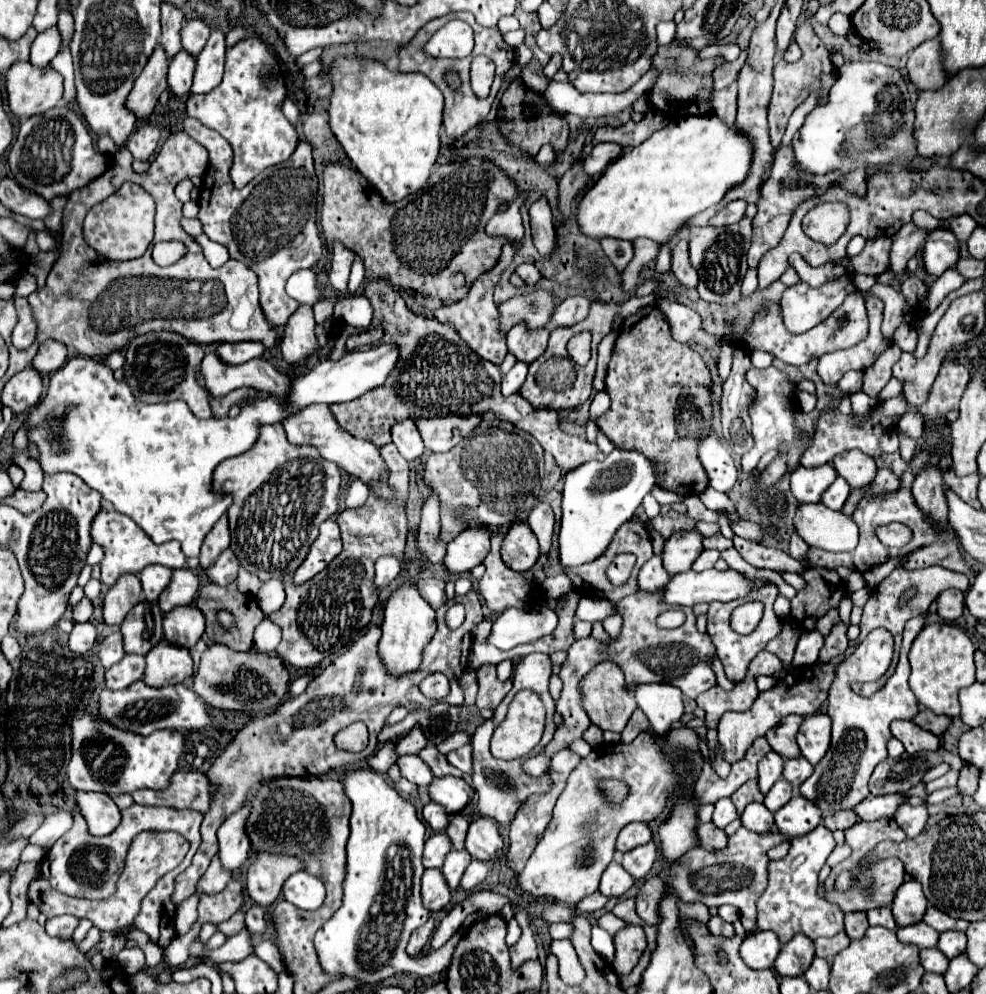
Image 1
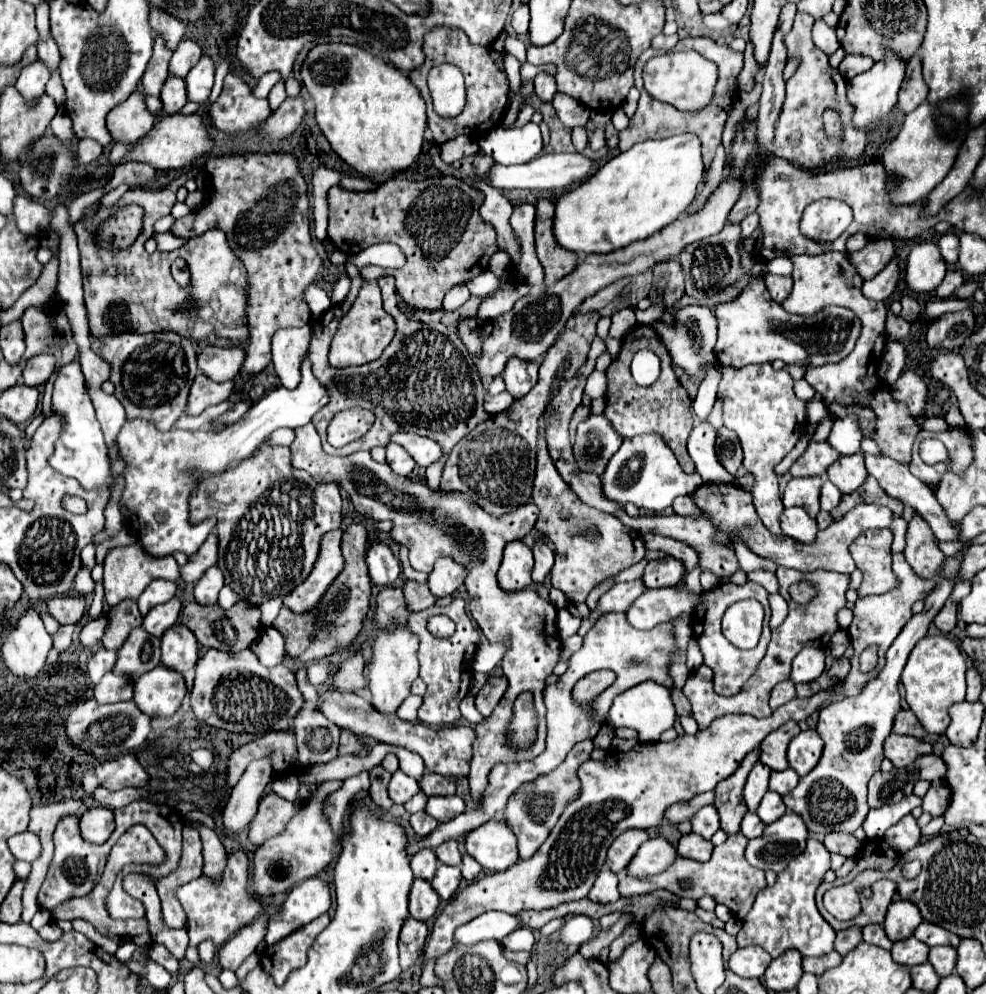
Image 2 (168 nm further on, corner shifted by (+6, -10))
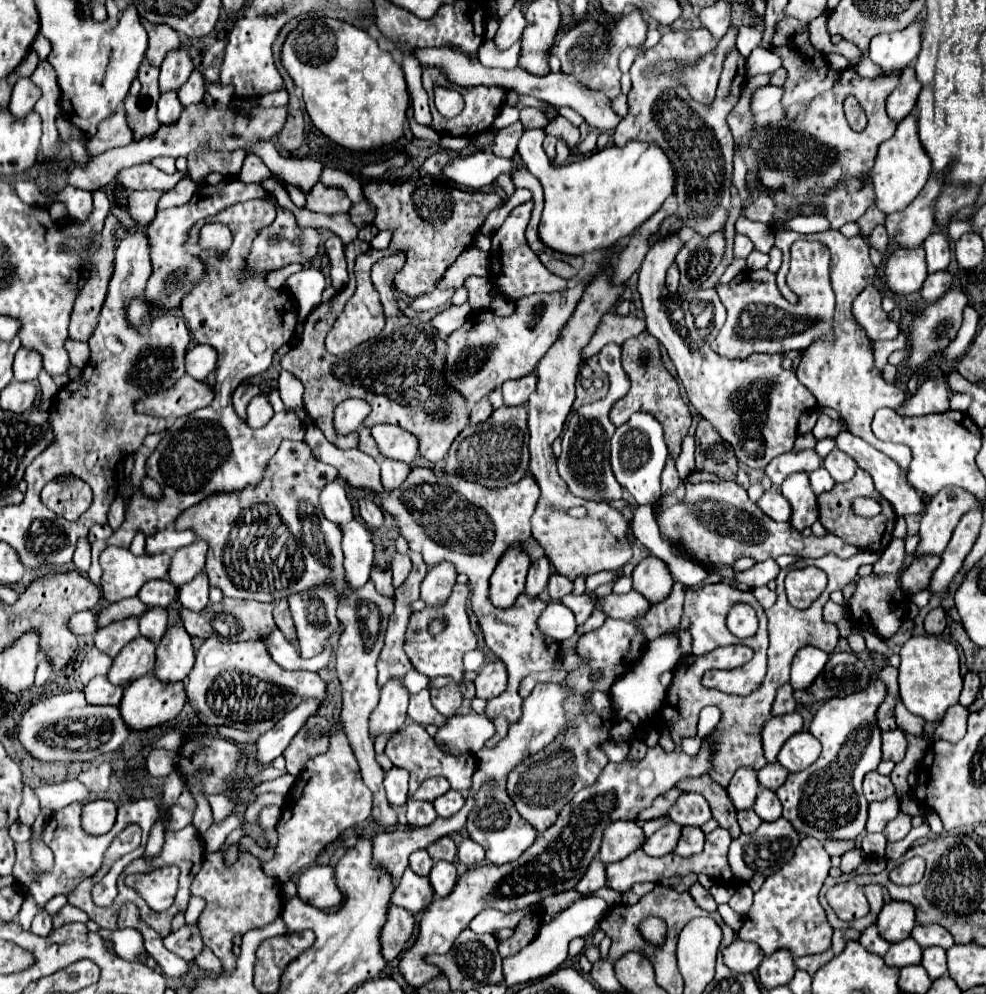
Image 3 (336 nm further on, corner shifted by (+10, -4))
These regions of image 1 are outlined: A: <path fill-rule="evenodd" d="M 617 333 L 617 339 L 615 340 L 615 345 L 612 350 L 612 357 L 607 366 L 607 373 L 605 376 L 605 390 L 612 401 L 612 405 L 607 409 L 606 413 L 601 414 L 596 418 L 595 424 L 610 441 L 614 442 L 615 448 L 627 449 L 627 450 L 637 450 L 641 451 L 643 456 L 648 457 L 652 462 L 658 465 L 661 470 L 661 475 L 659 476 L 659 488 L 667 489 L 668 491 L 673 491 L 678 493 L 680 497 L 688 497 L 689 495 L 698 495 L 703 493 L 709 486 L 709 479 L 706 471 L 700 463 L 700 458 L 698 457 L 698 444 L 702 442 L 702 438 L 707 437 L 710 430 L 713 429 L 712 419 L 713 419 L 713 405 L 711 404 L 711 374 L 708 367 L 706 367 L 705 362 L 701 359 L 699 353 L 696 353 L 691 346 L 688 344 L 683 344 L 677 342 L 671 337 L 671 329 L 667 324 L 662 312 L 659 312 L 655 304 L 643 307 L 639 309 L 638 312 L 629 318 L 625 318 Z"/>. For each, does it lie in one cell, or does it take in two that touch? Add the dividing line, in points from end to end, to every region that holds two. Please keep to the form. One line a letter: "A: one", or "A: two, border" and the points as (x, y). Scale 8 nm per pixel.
A: one

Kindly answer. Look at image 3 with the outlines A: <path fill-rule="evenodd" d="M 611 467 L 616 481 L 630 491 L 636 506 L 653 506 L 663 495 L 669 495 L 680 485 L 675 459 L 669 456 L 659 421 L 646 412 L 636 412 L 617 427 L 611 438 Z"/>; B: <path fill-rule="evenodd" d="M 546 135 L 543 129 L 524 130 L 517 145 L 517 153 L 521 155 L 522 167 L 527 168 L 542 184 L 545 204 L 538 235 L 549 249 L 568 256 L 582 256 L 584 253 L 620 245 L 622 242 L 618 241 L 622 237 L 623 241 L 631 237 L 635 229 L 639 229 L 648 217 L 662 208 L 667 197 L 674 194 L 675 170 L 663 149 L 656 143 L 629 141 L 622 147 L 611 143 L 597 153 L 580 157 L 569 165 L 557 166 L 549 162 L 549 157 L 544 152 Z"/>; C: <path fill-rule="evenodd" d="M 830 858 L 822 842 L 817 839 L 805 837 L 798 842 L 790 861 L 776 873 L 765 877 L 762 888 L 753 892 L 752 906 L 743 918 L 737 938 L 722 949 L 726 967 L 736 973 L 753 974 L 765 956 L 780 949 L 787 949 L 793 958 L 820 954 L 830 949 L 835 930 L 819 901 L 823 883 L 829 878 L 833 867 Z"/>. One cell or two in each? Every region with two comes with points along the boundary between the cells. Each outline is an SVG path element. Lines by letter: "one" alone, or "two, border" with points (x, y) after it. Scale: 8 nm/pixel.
A: two, border (669, 456), (664, 463), (660, 476), (660, 491), (662, 495)
B: one
C: two, border (737, 938), (755, 942), (765, 955)

